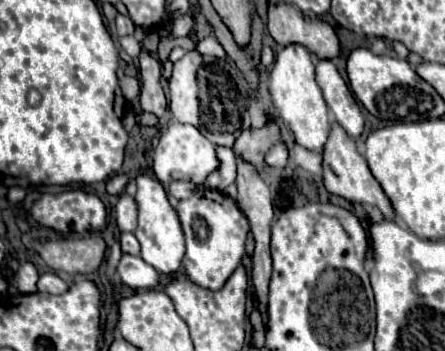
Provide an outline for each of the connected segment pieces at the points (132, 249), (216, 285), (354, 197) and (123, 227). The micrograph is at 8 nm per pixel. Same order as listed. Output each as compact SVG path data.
M122 234L120 236L120 244L122 244L122 252L134 254L134 256L140 254L140 244L138 244L138 240L136 240L134 234Z
M198 188L188 200L180 200L176 212L186 236L186 254L182 260L186 274L198 286L220 290L232 270L236 270L236 266L242 262L244 242L250 230L248 220L232 198L224 196L222 192L212 192L208 188Z
M334 124L330 136L328 136L328 142L326 142L326 148L324 148L324 156L322 156L322 168L324 168L324 186L328 192L336 194L336 196L342 196L350 202L362 202L362 204L370 204L370 206L376 206L384 218L388 220L396 220L396 214L394 214L394 208L388 200L388 196L384 194L384 190L380 188L378 180L370 174L370 168L366 164L366 160L358 154L356 150L356 142L352 142L352 138L348 138L348 134L344 134L344 130Z
M122 194L116 204L116 224L120 232L134 232L136 230L136 202L128 194Z

